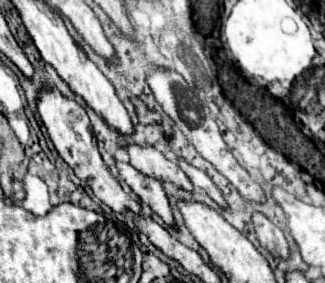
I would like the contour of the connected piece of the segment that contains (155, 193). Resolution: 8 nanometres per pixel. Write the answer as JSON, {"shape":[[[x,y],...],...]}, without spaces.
{"shape":[[[117,160],[117,170],[119,170],[119,176],[129,184],[129,188],[141,198],[143,204],[147,204],[153,212],[157,212],[163,218],[163,222],[167,222],[167,224],[173,222],[171,206],[169,206],[169,200],[165,196],[163,186],[159,184],[159,180],[153,180],[151,176],[145,176],[131,164],[119,162],[119,160]]]}

